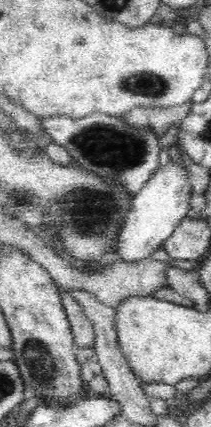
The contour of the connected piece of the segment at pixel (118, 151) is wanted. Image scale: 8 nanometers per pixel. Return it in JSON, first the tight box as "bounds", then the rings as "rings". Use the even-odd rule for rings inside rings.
{"bounds":[42,113,161,197],"rings":[[[96,113],[86,118],[54,117],[42,120],[47,133],[53,141],[69,151],[78,168],[92,172],[100,180],[115,184],[127,191],[127,195],[135,197],[149,182],[159,168],[161,148],[159,134],[149,127],[137,129],[125,123],[123,117],[106,116]]]}

